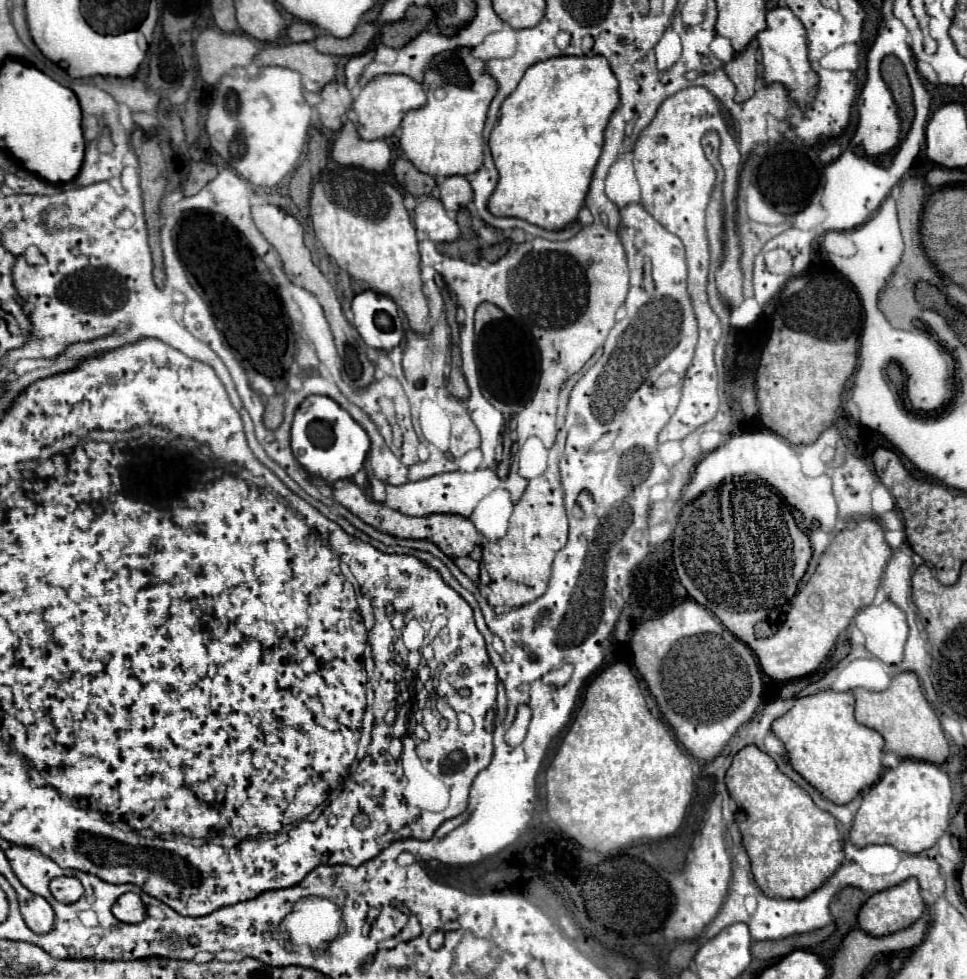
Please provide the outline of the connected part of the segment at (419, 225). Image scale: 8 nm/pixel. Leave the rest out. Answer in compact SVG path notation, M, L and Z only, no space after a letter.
M423 197L413 211L415 229L427 235L431 241L455 241L459 237L457 221L451 219L443 203L435 197Z

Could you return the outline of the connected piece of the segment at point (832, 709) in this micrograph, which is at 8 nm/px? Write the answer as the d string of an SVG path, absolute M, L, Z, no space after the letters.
M819 691L799 697L783 717L773 721L773 733L785 743L793 769L819 789L825 799L839 805L853 801L865 787L871 787L881 773L883 737L875 729L855 721L853 705L853 693Z

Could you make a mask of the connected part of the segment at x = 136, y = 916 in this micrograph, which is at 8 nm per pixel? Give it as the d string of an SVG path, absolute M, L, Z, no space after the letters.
M135 893L121 895L111 911L121 923L139 923L145 919L145 905Z

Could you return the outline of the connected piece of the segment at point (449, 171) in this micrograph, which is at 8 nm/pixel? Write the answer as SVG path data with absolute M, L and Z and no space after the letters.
M471 49L443 51L435 55L423 77L427 105L409 111L401 121L401 149L421 171L433 177L469 175L483 163L483 127L489 103L497 93L497 81L487 73L485 61L473 57Z

